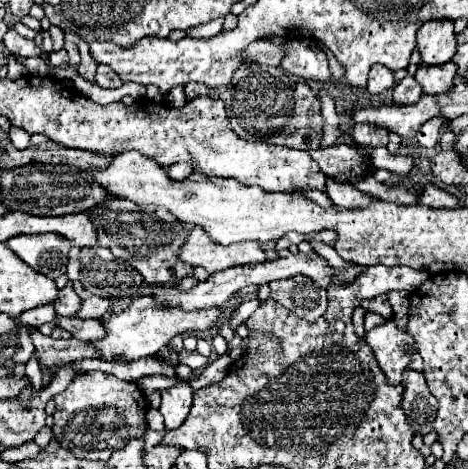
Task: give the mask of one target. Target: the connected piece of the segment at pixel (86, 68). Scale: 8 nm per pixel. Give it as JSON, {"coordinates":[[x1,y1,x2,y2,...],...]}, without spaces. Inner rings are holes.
{"coordinates":[[81,41,77,46,81,56,81,62,77,69,78,74,90,83,94,84,96,83,95,73,98,64,90,55,88,43]]}

